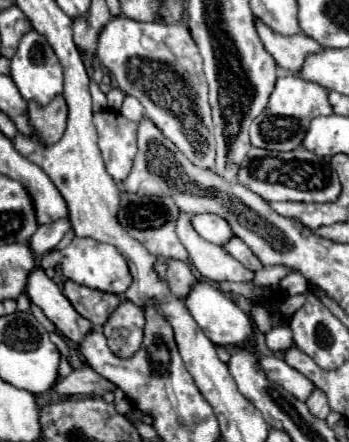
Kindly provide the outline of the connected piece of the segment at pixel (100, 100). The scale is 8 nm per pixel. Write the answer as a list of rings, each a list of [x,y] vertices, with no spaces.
[[[93,80],[89,82],[89,90],[91,90],[91,96],[93,96],[93,110],[105,110],[107,108],[107,98]]]

